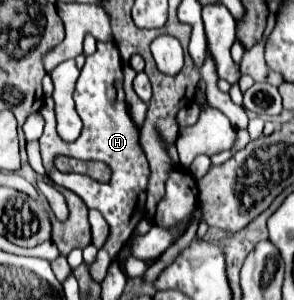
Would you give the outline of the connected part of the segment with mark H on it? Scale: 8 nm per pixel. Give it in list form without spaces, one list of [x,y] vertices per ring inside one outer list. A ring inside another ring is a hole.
[[[97,42],[97,50],[95,50],[95,54],[87,56],[85,66],[83,66],[79,80],[75,82],[75,90],[73,90],[75,108],[83,120],[83,132],[75,142],[63,142],[59,138],[59,134],[55,130],[53,102],[45,100],[43,108],[41,108],[41,114],[45,118],[45,130],[43,130],[43,136],[39,138],[39,142],[41,142],[41,156],[43,156],[43,166],[45,166],[47,176],[57,186],[65,186],[65,188],[73,190],[75,194],[79,194],[87,208],[99,210],[111,228],[105,246],[97,254],[97,260],[89,266],[89,276],[93,282],[103,282],[105,270],[111,264],[111,256],[119,254],[121,244],[125,244],[129,240],[135,226],[143,220],[143,218],[137,218],[137,214],[145,212],[145,198],[147,198],[149,164],[147,164],[145,152],[139,146],[139,132],[131,124],[131,118],[127,116],[121,74],[123,74],[121,58],[119,58],[115,44],[113,42]],[[117,74],[119,74],[119,78],[117,78]],[[57,154],[65,154],[65,156],[79,158],[79,160],[101,160],[111,168],[113,176],[109,182],[97,187],[97,182],[91,180],[89,176],[57,172],[53,166],[53,158]]]

